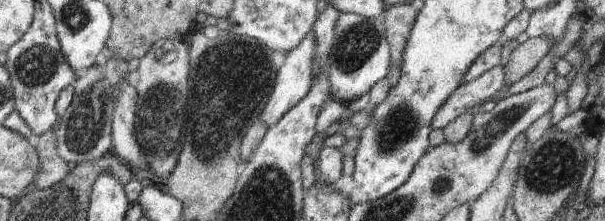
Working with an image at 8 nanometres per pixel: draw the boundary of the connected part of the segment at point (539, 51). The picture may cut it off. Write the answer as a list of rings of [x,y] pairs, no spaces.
[[[552,36],[532,37],[520,44],[510,56],[510,61],[505,66],[505,87],[511,86],[527,76],[546,54],[552,50],[556,40]]]

